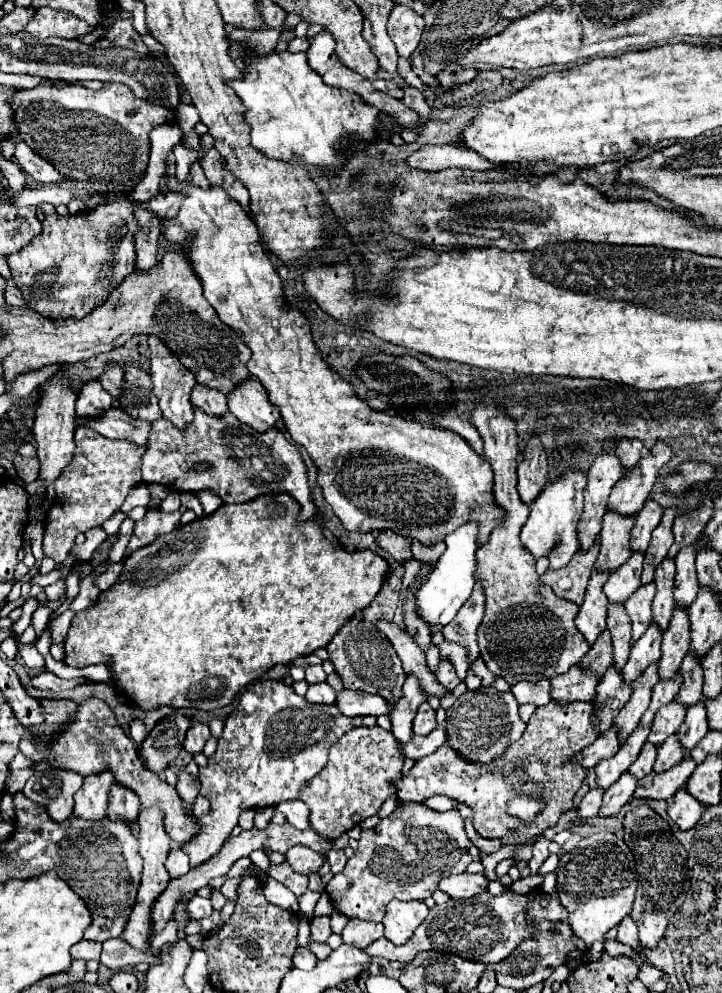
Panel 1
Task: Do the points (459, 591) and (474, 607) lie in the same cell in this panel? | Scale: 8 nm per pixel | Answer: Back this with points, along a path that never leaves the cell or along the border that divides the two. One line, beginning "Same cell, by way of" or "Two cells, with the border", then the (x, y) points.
Two cells, with the border (444, 626), (452, 622), (460, 607), (468, 601), (475, 582)

